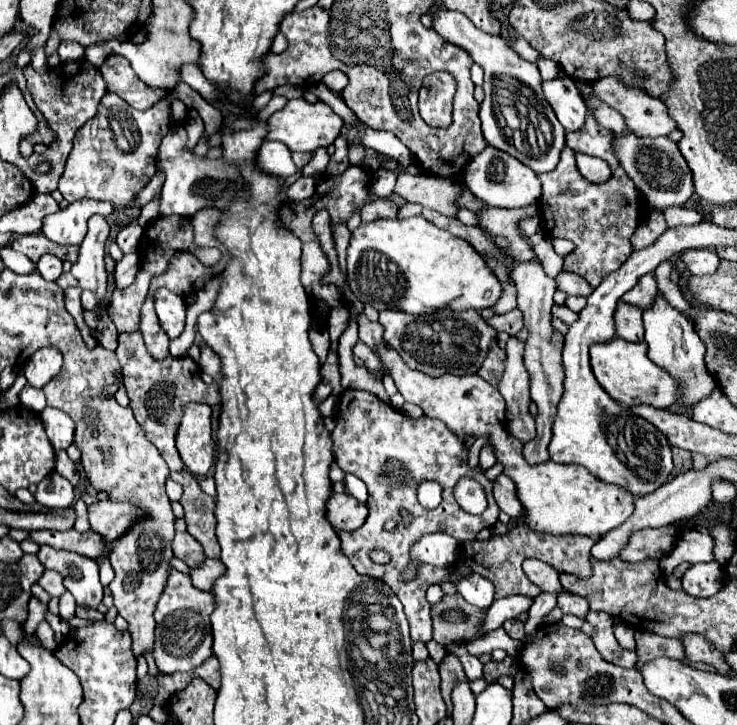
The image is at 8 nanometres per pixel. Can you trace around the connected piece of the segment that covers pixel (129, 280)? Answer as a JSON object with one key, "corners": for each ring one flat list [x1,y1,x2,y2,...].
{"corners":[[125,254,117,266,115,266,115,284,117,288,127,288,135,282,135,276,141,268,141,260,139,260,139,254]]}

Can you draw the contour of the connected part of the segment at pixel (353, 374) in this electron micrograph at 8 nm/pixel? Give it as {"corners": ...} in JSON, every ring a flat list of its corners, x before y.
{"corners":[[351,316,347,330,341,334,339,338,339,348,337,348,337,356,339,356,339,374,341,374,341,386,347,388,357,388,357,390,369,390,375,392,384,403,391,406,390,398,383,388,383,382,377,380,367,368,355,366,353,362,353,346,357,342,357,322]]}

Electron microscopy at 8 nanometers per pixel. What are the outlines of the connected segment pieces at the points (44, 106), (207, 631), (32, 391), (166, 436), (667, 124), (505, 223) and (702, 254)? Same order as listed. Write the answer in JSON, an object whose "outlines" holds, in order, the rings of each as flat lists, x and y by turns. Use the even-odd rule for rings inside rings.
{"outlines":[[[85,58,75,60,75,62,67,62,67,64,59,64,55,68,49,68,47,74,37,74,29,64,25,66,25,80,27,80,27,88,33,96,35,106,41,110,43,118,47,120,47,126,55,132,55,140,47,146,47,150,39,156,39,162,49,162,51,164,51,172,49,174,37,174,33,168,39,162,33,162,31,156,23,158,23,164,15,164,23,178,27,178,31,182,31,186,35,188,35,192,47,192,51,194,53,190,57,190,57,182,63,174,67,156,71,152,73,146,73,138,75,132,97,112,97,106,101,102,101,98,107,94,107,84,99,72,99,68,95,68,93,64,89,64]],[[175,568,169,570,167,588,163,590,157,608,155,608,155,664,163,674,173,672,187,672,195,666,203,664,209,656,213,656,211,650,211,614,213,598,211,592,197,590,191,584,191,578,183,572,177,572],[181,630,181,638,179,638],[179,642,183,642,183,650,179,650]],[[27,384,27,386,21,390,19,398,21,398,21,404,23,404,23,406,27,406,27,408,31,408,31,410,35,410,35,412,41,412,41,410,47,406,47,400,45,400,43,390,39,390,39,388,31,386,31,384]],[[139,332,119,334,117,358,121,360,123,386,127,390,129,406,131,406,137,422,147,432,149,442,153,442,155,448,159,450,159,454,167,462,169,470,183,470,183,460,179,458,179,452,175,450,175,430,177,430,179,418,183,414,183,406,187,406,189,402,203,402,209,406,219,404,217,386,203,384,199,364,189,356,175,358,169,354,163,360,153,358,147,352,147,346]],[[605,78,593,84,595,96,617,110,627,126,643,136,665,136,677,130,677,122,669,116,667,106,645,94,643,90,625,88,617,78]],[[485,206,483,210,477,212,479,216,479,226,487,230,487,234,501,246,501,254,513,260,515,264,519,262,531,262,535,260,533,246,529,244,527,236,519,232,519,222,527,216,539,214,537,206,527,206,527,208,491,208]],[[687,250,681,254,681,258,687,262,687,268,693,276,713,274,721,262,717,252,713,250]]]}

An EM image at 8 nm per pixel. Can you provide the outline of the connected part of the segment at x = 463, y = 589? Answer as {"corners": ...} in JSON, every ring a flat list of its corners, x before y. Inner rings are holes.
{"corners":[[471,576,465,578,463,582,457,584,459,594,473,606,477,608,489,608,493,604,493,594,495,594,495,586,491,580,483,578,483,576]]}

